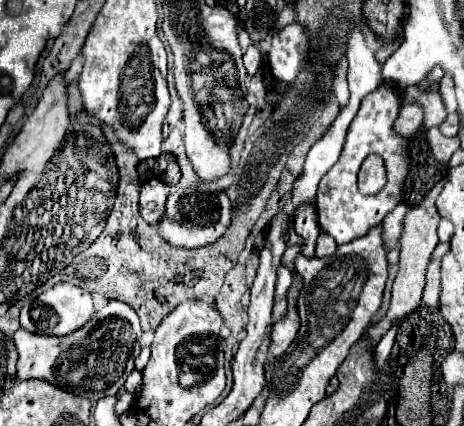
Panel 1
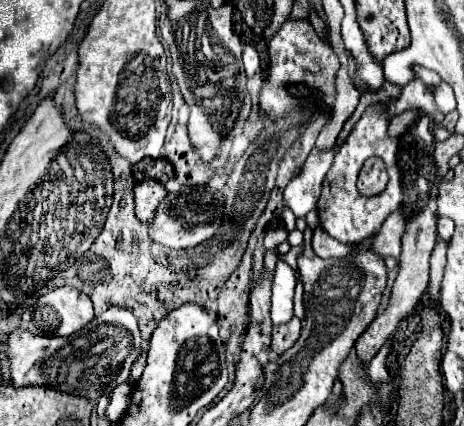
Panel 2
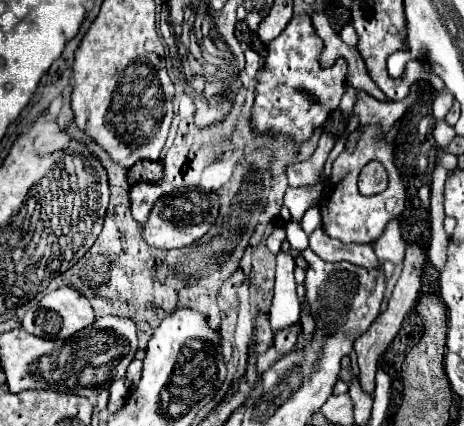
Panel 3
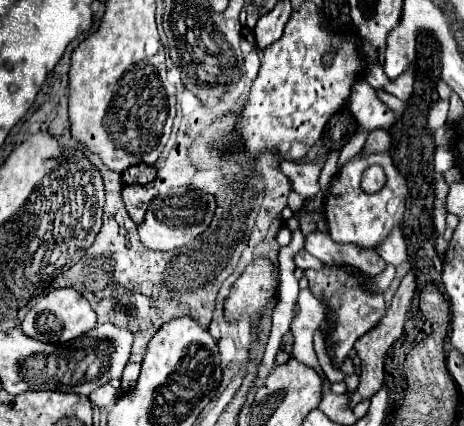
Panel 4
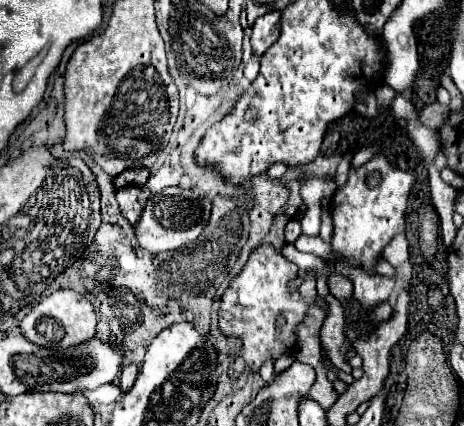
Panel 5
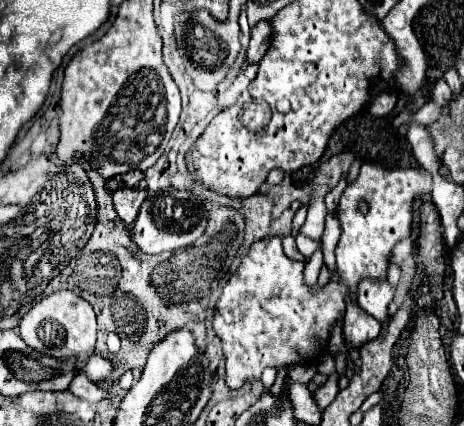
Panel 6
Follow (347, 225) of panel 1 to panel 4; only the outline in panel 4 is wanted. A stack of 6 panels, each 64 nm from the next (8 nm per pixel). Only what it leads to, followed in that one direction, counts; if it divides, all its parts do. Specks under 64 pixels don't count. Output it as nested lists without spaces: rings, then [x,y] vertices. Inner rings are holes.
[[[388,152],[356,154],[344,166],[340,166],[340,170],[336,172],[336,176],[332,178],[332,184],[328,188],[328,200],[324,200],[326,224],[328,224],[328,232],[330,232],[332,240],[338,244],[352,242],[352,244],[358,244],[364,248],[376,248],[390,234],[390,230],[402,222],[406,196],[408,196],[406,178],[396,170]],[[372,164],[380,164],[384,168],[386,186],[376,194],[364,194],[360,188],[360,176]]]

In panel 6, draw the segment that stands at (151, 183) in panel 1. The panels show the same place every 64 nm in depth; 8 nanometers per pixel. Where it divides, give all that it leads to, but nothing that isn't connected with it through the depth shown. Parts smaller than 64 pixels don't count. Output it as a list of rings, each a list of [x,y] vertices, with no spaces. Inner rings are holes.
[[[120,188],[112,194],[116,212],[120,214],[120,218],[126,224],[132,224],[138,216],[138,210],[142,206],[142,202],[146,200],[146,192],[138,190],[138,188]]]

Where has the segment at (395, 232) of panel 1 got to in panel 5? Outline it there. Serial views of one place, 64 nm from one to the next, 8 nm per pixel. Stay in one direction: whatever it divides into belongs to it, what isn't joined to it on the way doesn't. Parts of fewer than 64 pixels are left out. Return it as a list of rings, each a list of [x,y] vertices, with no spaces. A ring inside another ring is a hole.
[[[404,234],[400,236],[394,236],[392,242],[384,248],[384,254],[382,254],[384,260],[388,260],[392,266],[400,266],[402,262],[408,260],[408,240]]]

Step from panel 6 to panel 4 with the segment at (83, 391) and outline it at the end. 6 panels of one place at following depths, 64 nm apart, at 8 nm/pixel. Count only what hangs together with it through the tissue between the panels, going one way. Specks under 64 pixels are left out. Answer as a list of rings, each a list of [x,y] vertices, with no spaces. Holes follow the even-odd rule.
[[[110,384],[100,386],[98,390],[94,390],[94,392],[89,396],[93,406],[97,406],[99,408],[112,406],[116,402],[117,398],[118,392],[116,392]]]

